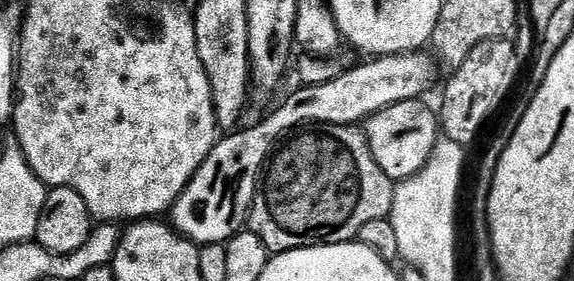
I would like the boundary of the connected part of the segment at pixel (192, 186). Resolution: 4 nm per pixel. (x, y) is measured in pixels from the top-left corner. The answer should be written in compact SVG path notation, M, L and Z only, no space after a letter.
M415 52L378 56L373 60L363 61L366 62L363 66L343 69L332 80L328 80L328 84L298 88L295 94L288 95L263 122L258 122L247 130L242 128L219 137L202 167L192 176L192 180L182 190L182 195L174 201L174 229L183 238L189 238L191 242L202 246L213 242L225 244L235 234L243 233L250 221L254 199L260 193L260 179L279 145L278 138L285 139L291 132L311 124L358 126L389 106L421 99L422 93L434 82L436 62L430 54L429 56L426 52Z

